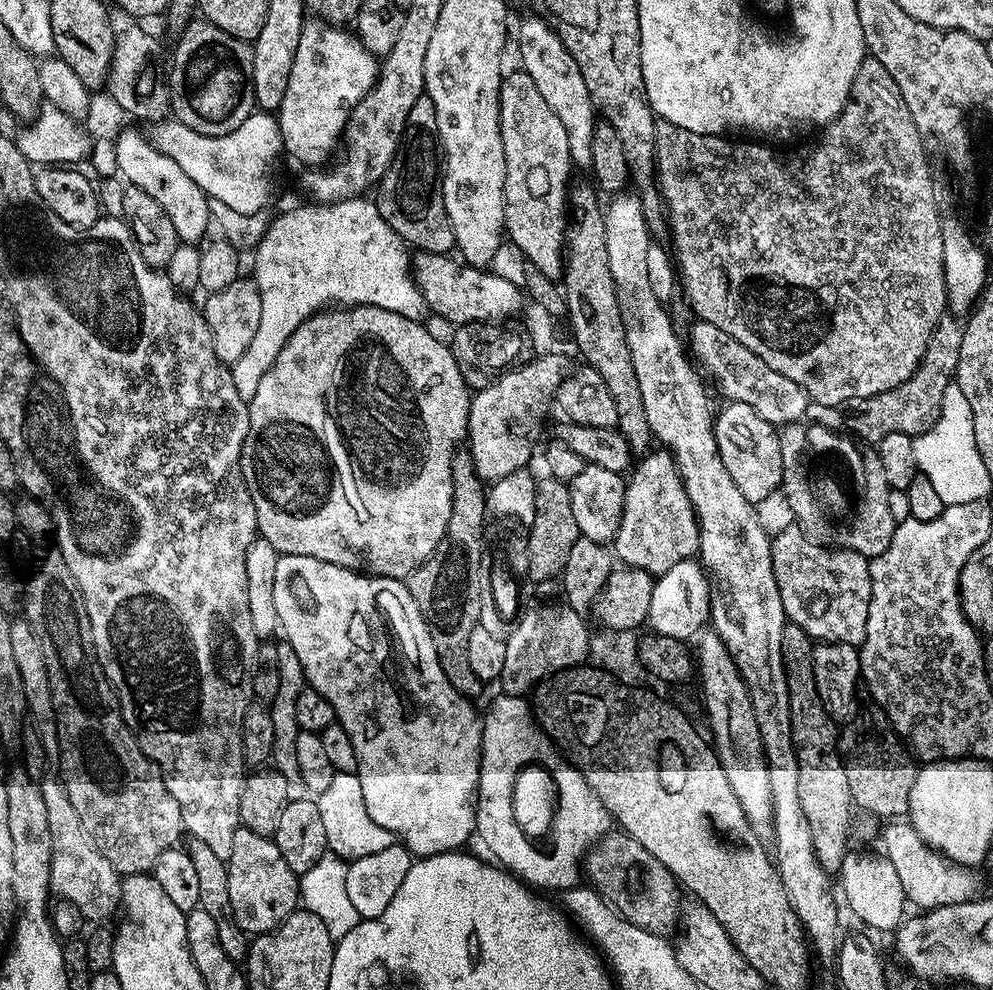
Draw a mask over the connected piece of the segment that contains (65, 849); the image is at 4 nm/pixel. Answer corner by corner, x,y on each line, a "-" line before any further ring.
45,775
42,787
46,802
46,822
50,824
52,839
51,891
59,899
74,902
74,906
78,906
78,910
84,915
85,921
104,922
112,911
117,911
122,877
114,870
114,866
110,866
110,862
96,849
94,842
86,834
82,818
78,818
78,810
74,810
59,775

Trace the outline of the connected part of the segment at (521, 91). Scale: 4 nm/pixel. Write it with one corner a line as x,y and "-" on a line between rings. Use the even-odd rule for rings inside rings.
523,74
505,75
500,81
500,137
506,158
506,182
504,183
504,230
507,239
517,244
528,257
531,267
552,281
558,282
564,275
566,250
566,201
570,191
568,179
572,176
574,161
570,142
558,114
538,94
534,78

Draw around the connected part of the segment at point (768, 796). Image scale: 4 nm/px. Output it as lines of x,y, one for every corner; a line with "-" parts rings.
708,631
699,633
700,642
694,660
698,665
700,688
704,691
704,706
708,710
708,720
712,723
711,739
714,741
716,757
726,770
726,778
730,778
730,786
738,802
742,802
746,818
757,832
766,834
771,831
772,824
772,790
768,759
764,756
764,747
760,741
750,690
727,639
719,631

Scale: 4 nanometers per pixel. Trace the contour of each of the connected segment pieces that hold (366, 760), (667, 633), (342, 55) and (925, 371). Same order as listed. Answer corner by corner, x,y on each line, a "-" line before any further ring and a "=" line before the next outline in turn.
277,555
276,565
274,566
274,610
278,610
278,618
280,619
280,628
282,636
286,639
287,647
294,650
294,654
298,654
298,662
302,662
302,670
304,671
305,681
320,694
332,706
334,706
334,714
340,725
350,734
350,740
354,742
354,754
356,755
355,773
360,777
362,782
362,798
366,802
366,814
370,814
370,818
374,818
374,822
378,822
378,826
386,826
386,830
392,832
393,837
397,841
403,843
404,847
412,853
413,857
423,858
425,856
433,856
439,852
454,852
463,849
465,845
473,839
476,830
476,787
478,786
478,778
480,777
480,743
482,742
482,734
484,733
484,725
482,723
481,713
476,713
472,709
473,701
469,697
461,694
457,688
450,682
450,678
446,678
446,674
440,665
440,659
436,653
434,642
430,638
430,630
426,626
426,622
422,618
422,614
418,610
418,606
414,602
414,598
410,594
407,583
391,580
385,576
365,576
362,572
351,572
349,568
342,566
334,566
328,562
322,562
318,558
306,558
305,556
282,556
=
697,559
683,560
655,579
648,607
647,625
655,635
689,641
703,629
710,614
712,584
704,566
=
309,19
302,30
302,38
298,38
298,54
294,54
294,66
290,70
290,82
286,82
286,94
282,98
278,109
278,119
280,122
280,133
284,139
284,152
292,155
300,164
308,164
304,166
316,166
321,163
320,151
323,150
324,144
332,144
341,139
344,127
348,124
348,115
352,113
352,109
358,106
358,102
362,102
362,98
367,92
372,90
376,85
376,77
378,75
378,60
371,52
367,52
362,46
362,42
351,31
345,30
340,26
333,26
331,23
325,22
323,19
=
945,314
938,322
928,343
928,352
913,376
906,378
902,386
894,386
894,390
886,390
873,396
861,396
847,405
848,424
857,432
855,435
861,441
869,440
872,446
876,446
882,438
886,438
886,434
906,434
915,438
934,426
946,390
954,383
956,367
962,354
963,337
964,324
951,320
951,315

